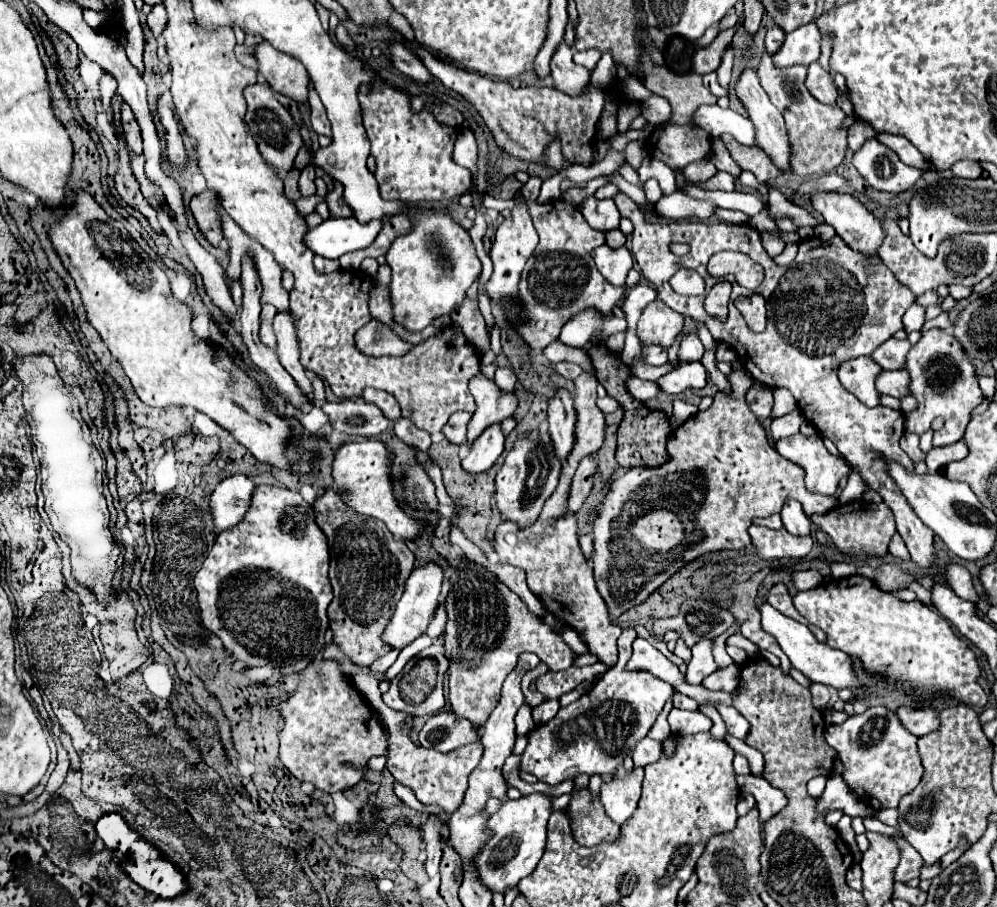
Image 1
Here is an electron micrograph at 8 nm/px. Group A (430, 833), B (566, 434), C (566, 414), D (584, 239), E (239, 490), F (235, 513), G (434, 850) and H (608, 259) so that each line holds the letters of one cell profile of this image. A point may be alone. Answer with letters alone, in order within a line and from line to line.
A G
B C
D
E F
H

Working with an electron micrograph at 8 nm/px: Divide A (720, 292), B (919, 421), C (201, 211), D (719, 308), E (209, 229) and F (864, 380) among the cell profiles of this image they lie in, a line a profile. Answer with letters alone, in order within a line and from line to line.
A D
B
C E
F

